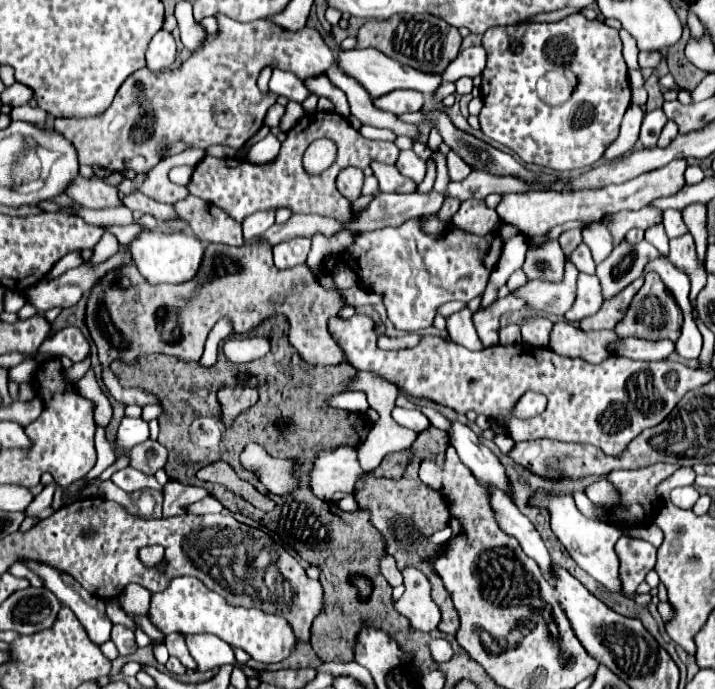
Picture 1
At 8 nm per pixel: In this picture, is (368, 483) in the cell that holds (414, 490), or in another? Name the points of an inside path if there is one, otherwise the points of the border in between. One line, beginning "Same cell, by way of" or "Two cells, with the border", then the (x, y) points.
Same cell, by way of (399, 500)

